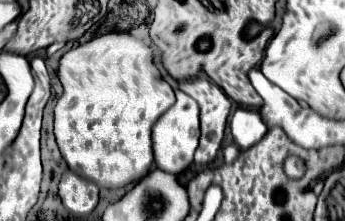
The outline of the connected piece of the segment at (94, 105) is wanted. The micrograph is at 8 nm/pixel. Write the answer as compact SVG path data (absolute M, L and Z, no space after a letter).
M109 32L63 54L57 76L63 84L63 96L55 106L55 138L69 170L95 182L99 188L117 190L139 182L153 166L151 128L175 102L173 88L163 80L161 72L153 64L151 48L129 32Z

